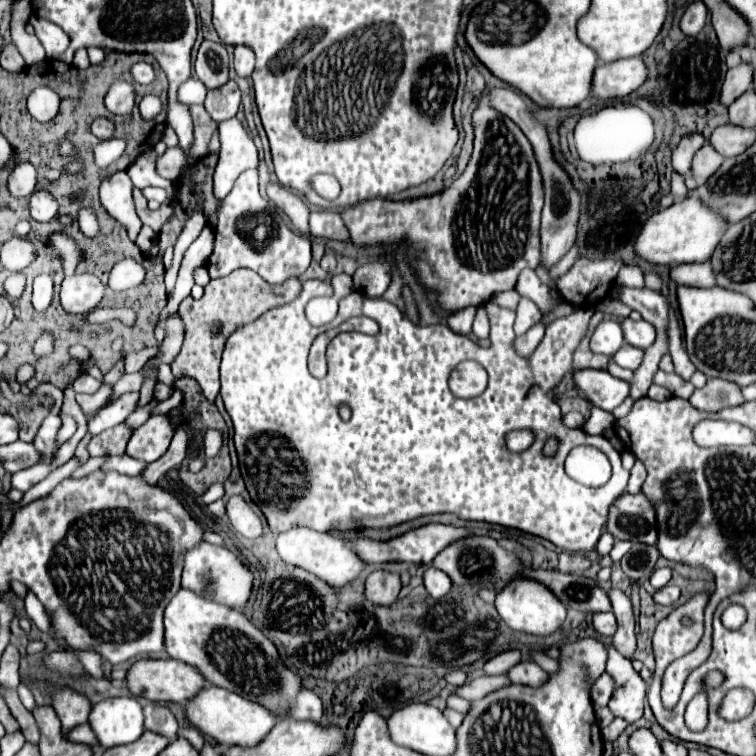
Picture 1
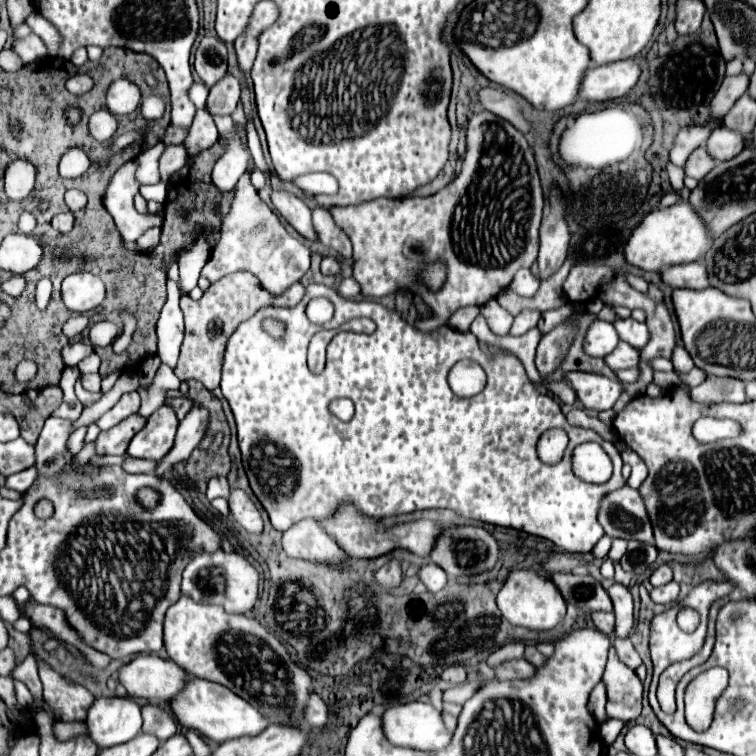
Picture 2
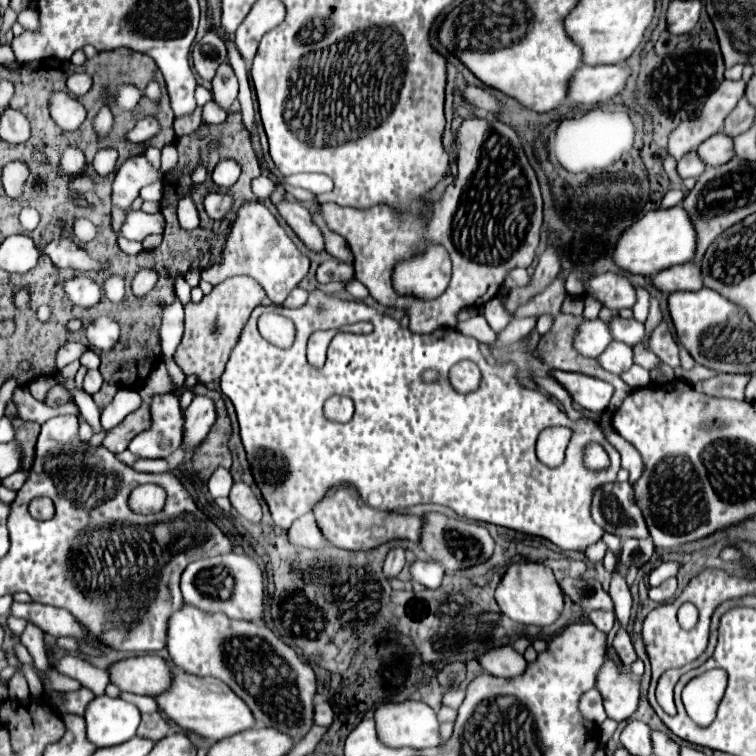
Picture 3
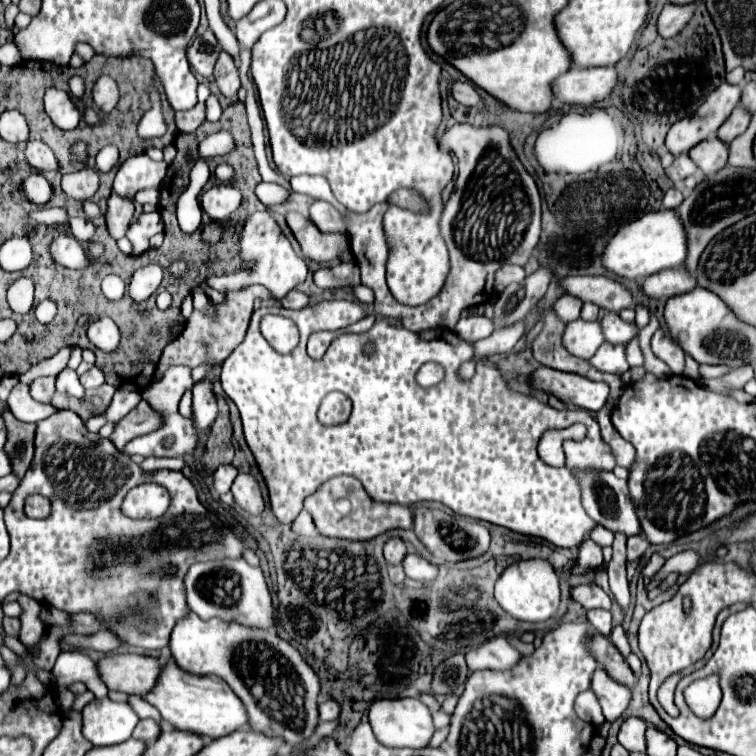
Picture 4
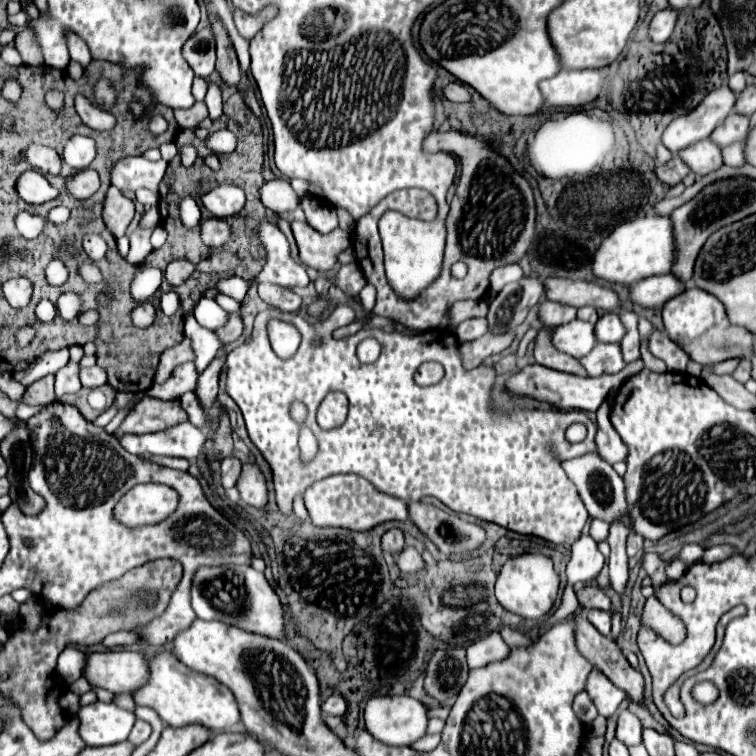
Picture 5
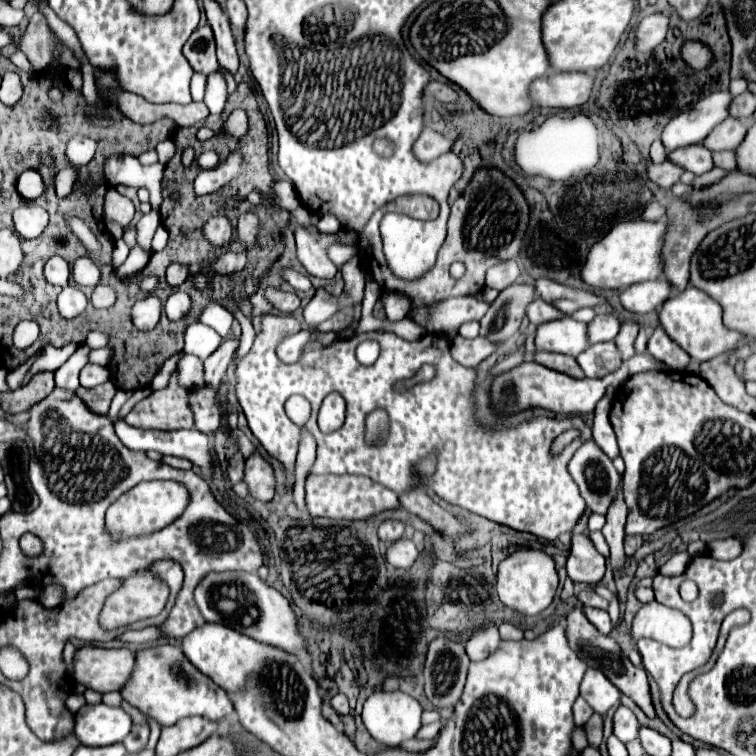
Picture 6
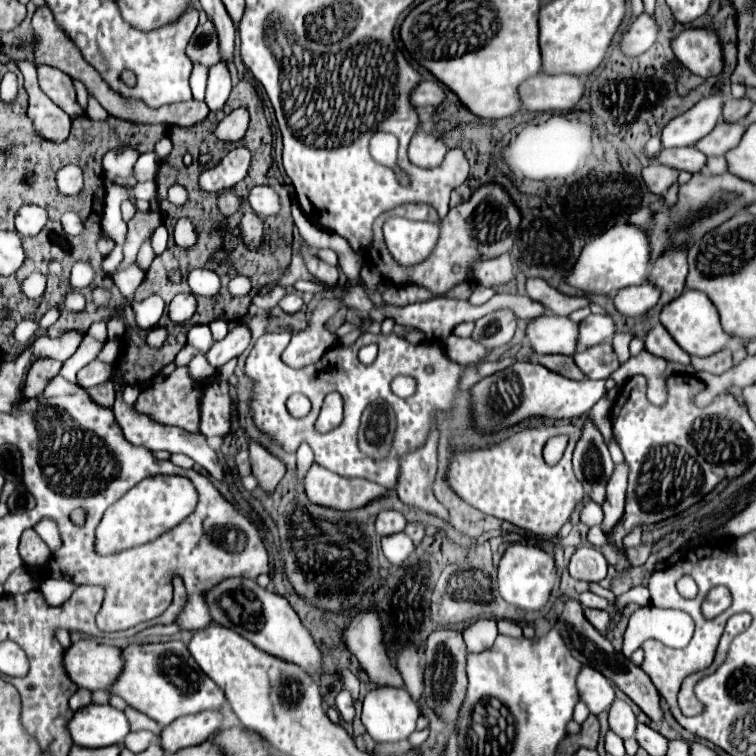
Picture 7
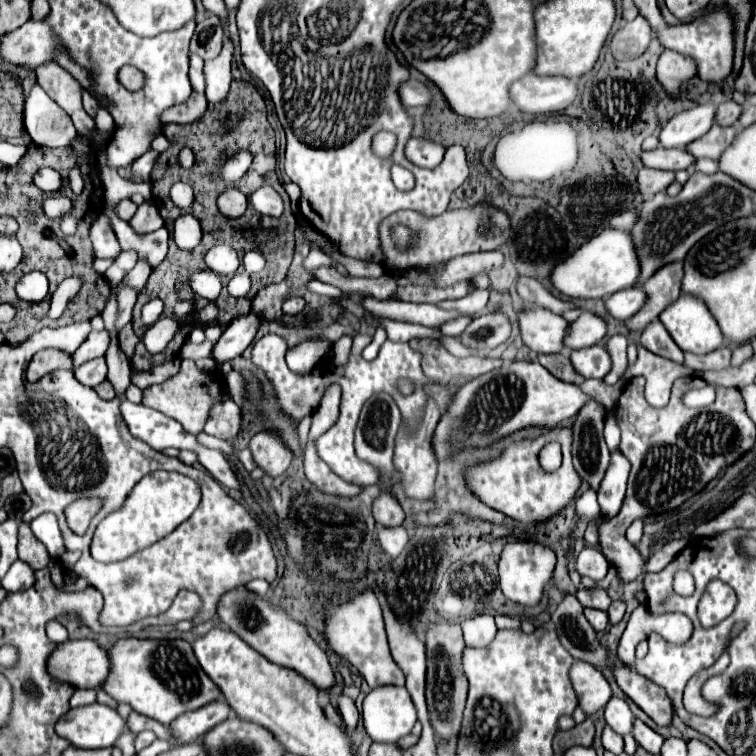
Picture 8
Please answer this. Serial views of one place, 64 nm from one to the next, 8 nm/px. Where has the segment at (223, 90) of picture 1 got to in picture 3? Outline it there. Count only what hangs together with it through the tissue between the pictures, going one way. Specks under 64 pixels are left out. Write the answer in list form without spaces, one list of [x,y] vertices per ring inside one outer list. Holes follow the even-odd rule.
[[[228,62],[220,64],[220,68],[216,70],[216,76],[212,80],[212,94],[214,94],[216,104],[224,110],[230,110],[232,102],[236,100],[238,80],[236,80],[236,74]]]

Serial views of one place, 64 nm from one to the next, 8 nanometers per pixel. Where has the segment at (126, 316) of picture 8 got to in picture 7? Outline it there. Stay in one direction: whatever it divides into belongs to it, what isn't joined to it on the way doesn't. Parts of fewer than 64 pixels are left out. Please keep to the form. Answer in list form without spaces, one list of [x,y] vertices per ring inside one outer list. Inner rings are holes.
[[[132,266],[114,276],[114,284],[120,288],[120,294],[124,296],[124,300],[128,300],[128,306],[134,306],[134,292],[142,280],[144,280],[144,274],[138,266]],[[120,314],[108,320],[108,340],[120,340],[120,336],[124,336],[124,330],[126,330],[126,324],[124,324],[124,318],[120,318]]]

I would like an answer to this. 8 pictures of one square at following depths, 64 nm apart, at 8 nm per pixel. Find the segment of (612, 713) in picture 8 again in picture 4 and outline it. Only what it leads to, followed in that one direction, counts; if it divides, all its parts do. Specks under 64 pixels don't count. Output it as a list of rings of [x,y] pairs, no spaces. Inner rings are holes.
[[[630,716],[622,722],[620,732],[618,732],[618,742],[628,750],[628,752],[644,752],[646,750],[646,724],[644,720]]]

